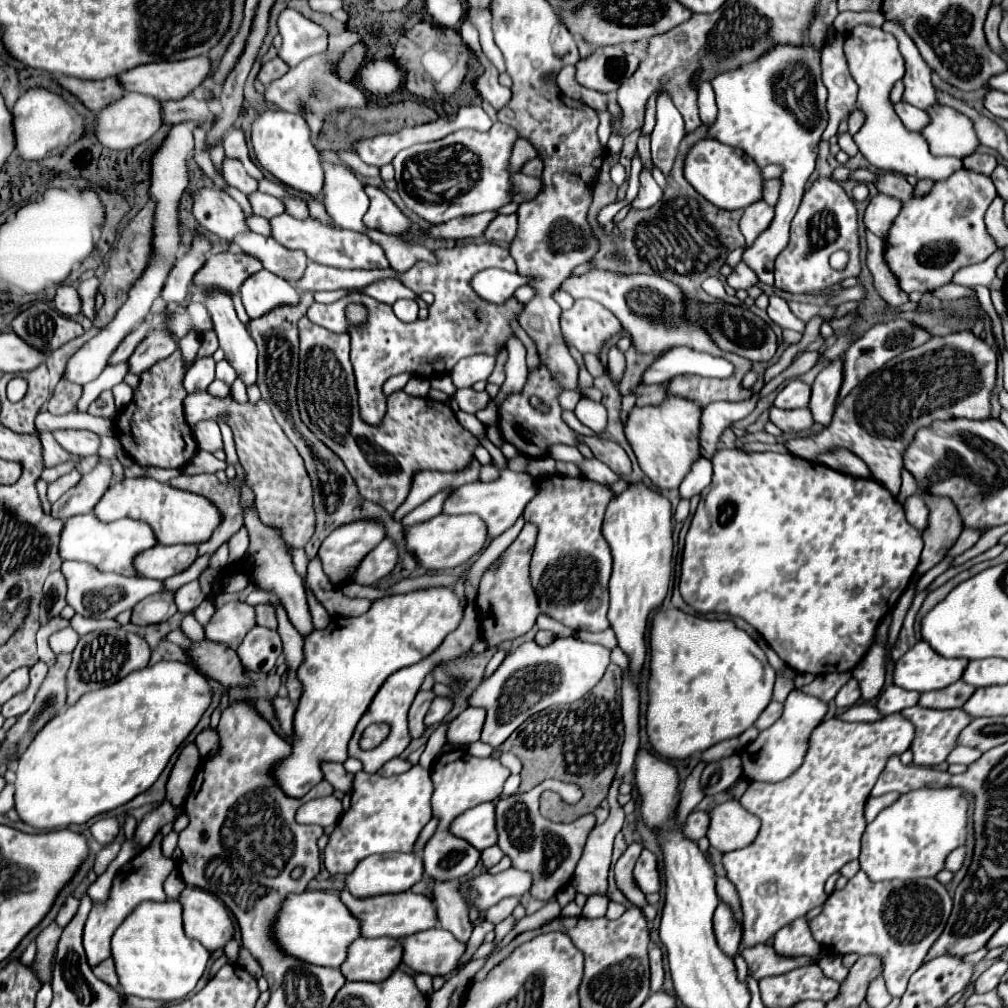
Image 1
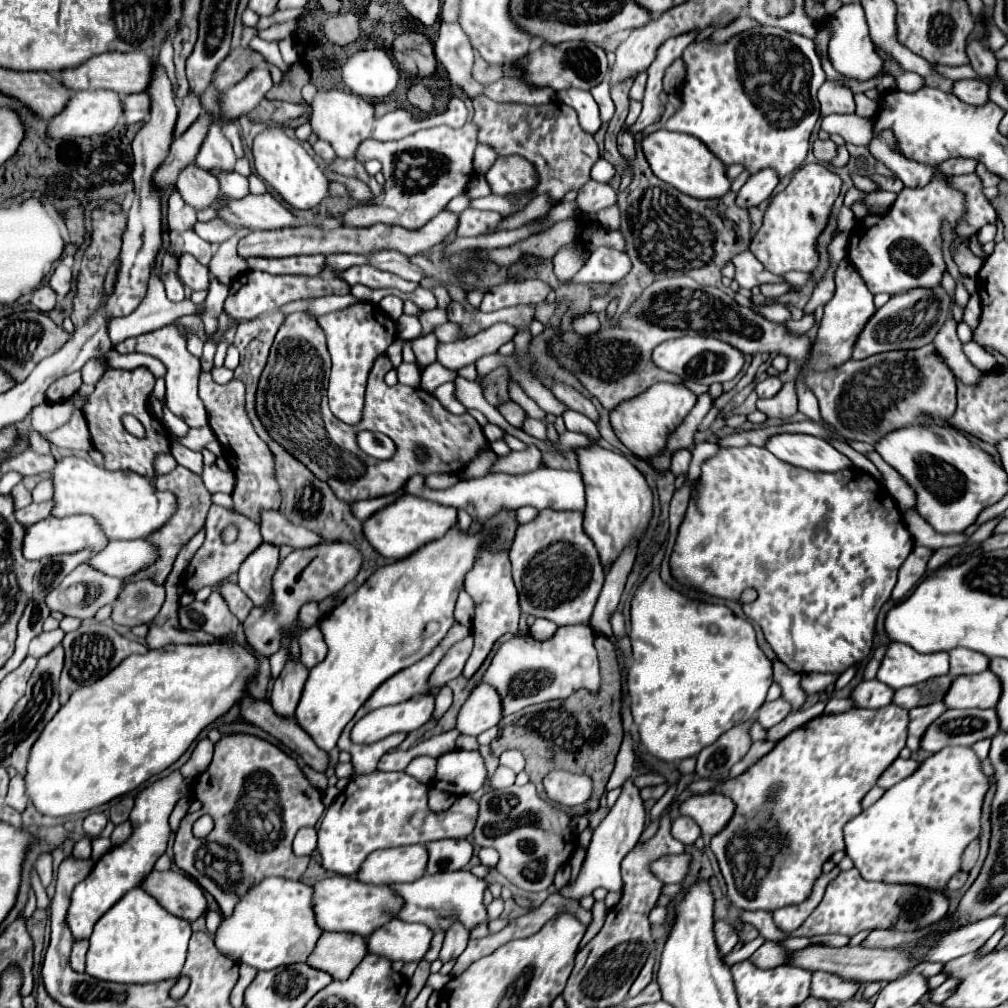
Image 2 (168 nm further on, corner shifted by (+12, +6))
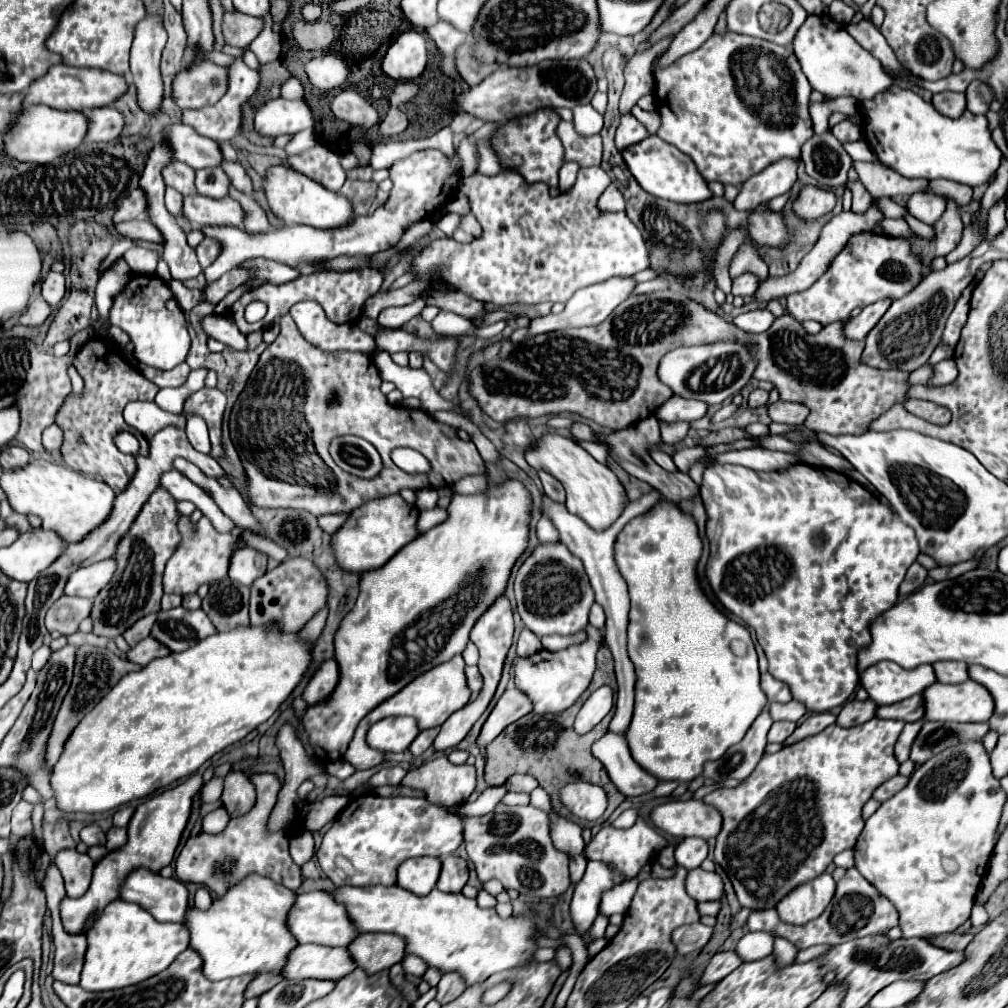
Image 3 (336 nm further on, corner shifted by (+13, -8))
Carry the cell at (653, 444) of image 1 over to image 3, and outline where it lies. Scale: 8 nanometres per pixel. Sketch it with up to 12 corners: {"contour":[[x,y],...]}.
{"contour":[[674,395],[656,409],[662,423],[694,423],[706,403]]}

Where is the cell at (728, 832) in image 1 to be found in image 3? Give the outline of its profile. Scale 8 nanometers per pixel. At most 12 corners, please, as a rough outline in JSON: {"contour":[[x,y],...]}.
{"contour":[[696,799],[668,801],[650,817],[678,839],[714,839],[718,809]]}

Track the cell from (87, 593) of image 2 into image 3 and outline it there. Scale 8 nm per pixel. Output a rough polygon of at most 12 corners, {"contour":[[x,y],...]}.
{"contour":[[62,595],[46,629],[72,635],[92,615],[94,599]]}

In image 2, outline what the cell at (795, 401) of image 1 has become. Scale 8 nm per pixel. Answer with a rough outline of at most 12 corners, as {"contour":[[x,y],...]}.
{"contour":[[767,377],[755,385],[759,397],[773,397],[783,383]]}

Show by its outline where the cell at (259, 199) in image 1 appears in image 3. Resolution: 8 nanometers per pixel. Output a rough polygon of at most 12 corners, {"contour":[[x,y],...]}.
{"contour":[[222,167],[196,171],[200,195],[230,195],[230,177]]}

